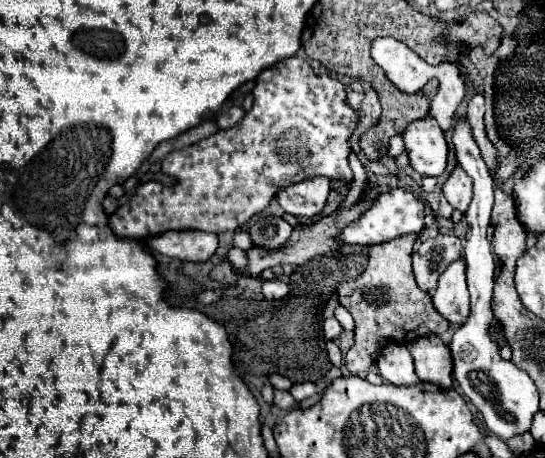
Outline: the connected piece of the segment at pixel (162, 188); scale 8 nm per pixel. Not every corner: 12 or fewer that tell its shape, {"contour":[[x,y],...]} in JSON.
{"contour":[[290,56],[240,124],[170,152],[116,236],[236,230],[278,190],[352,180],[360,114]]}

